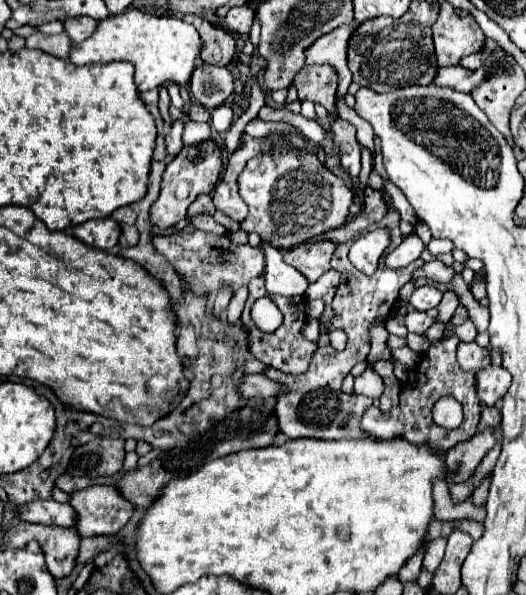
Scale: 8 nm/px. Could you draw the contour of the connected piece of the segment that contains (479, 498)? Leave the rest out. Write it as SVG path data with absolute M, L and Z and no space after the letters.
M488 474L488 478L484 478L484 482L480 484L480 488L476 488L476 490L474 490L474 494L472 494L472 502L474 502L474 504L482 506L482 504L486 502L488 486L490 486L490 478L492 478L492 474Z

